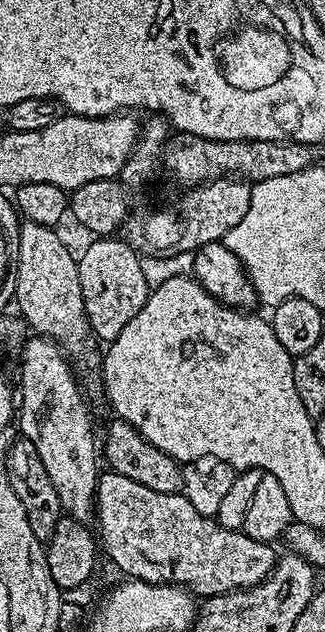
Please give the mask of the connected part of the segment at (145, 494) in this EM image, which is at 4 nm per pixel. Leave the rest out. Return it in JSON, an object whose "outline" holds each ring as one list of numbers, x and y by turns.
{"outline":[[103,471,98,477,96,505,97,535,100,548,106,556,123,572,123,577,143,580,149,584,177,584,198,598,219,596,225,592,236,592,240,588,252,588,261,584,274,571,276,559,275,545,270,542,256,542,241,530,228,530,218,524,213,516,200,514,192,502,181,491,157,492,124,478,119,472]]}

